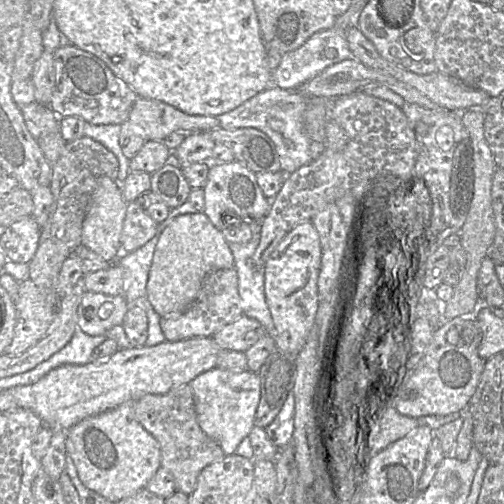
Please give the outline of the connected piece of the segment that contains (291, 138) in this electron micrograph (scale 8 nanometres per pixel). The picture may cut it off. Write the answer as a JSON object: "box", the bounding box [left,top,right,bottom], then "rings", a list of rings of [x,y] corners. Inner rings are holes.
{"box":[216,85,312,174],"rings":[[[271,85],[259,92],[236,109],[216,118],[220,127],[226,130],[255,128],[264,132],[274,143],[281,163],[281,171],[291,174],[312,161],[310,145],[312,140],[307,135],[303,114],[308,107],[308,98],[296,90],[286,90]]]}

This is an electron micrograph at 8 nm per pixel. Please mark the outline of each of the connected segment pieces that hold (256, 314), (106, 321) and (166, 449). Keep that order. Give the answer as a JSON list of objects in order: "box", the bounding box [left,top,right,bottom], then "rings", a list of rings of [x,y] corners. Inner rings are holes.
[{"box":[228,232,275,336],"rings":[[[260,232],[246,244],[228,243],[238,275],[238,293],[243,315],[255,319],[273,336],[275,326],[266,303],[264,268],[256,268],[252,256],[260,242]]]},{"box":[78,291,130,336],"rings":[[[85,291],[78,307],[78,329],[90,336],[105,335],[112,327],[122,325],[130,308],[124,295],[110,296]]]},{"box":[134,384,225,494],"rings":[[[190,384],[164,395],[145,395],[134,402],[134,411],[140,424],[159,443],[161,466],[173,475],[176,491],[192,494],[201,471],[225,456],[219,444],[199,426]]]}]

